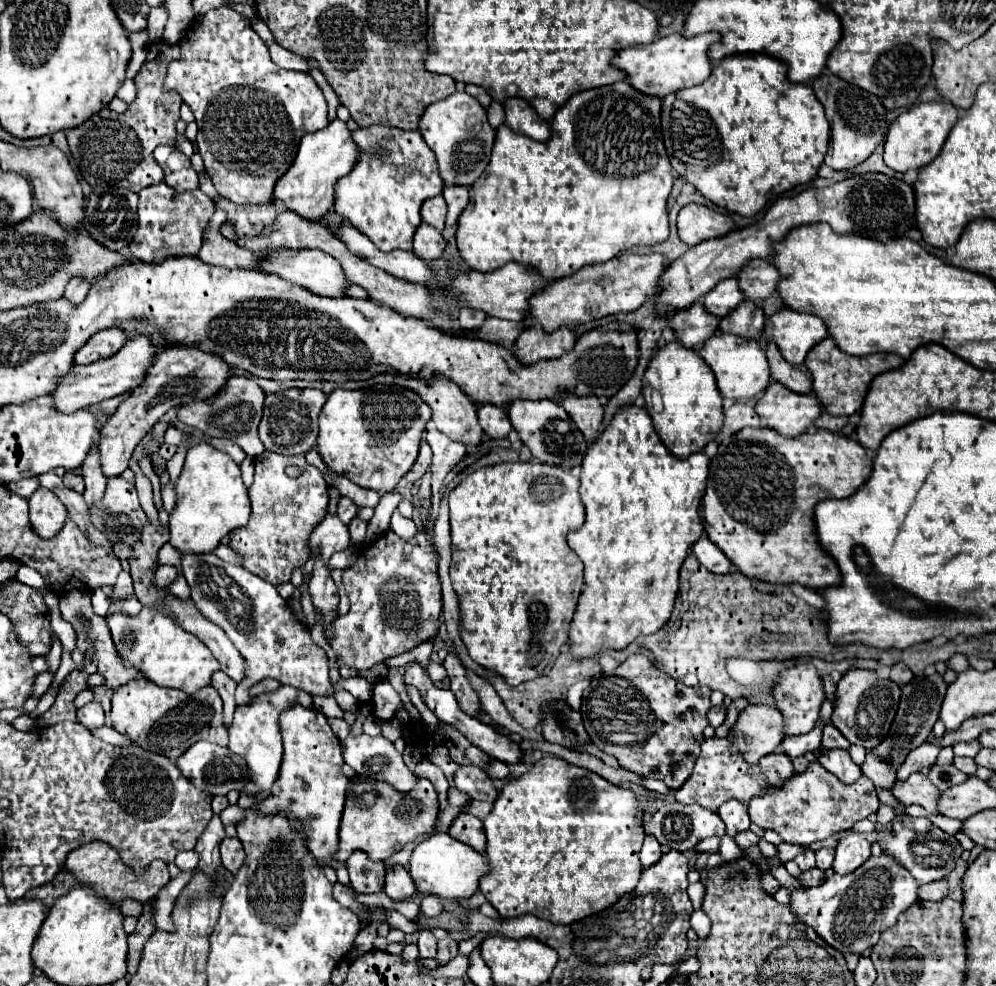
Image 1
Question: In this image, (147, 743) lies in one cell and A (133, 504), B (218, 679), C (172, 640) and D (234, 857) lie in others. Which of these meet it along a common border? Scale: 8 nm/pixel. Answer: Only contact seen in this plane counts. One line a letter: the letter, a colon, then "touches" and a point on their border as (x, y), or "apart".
A: apart
B: touches (222, 703)
C: touches (172, 688)
D: apart

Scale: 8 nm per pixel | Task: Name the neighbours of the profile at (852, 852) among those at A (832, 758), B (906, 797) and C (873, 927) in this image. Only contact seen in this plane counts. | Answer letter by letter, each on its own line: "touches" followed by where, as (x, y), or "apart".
A: apart
B: apart
C: touches (852, 870)

